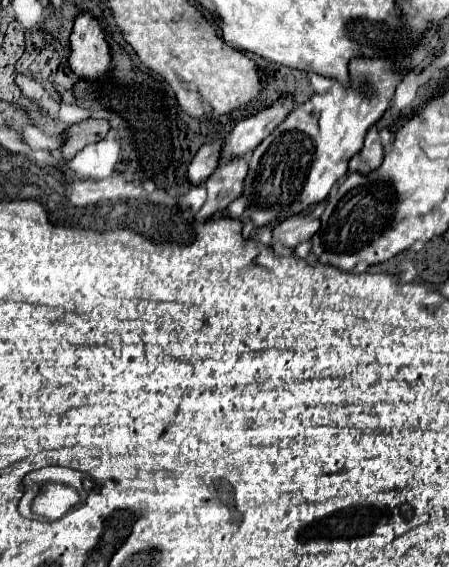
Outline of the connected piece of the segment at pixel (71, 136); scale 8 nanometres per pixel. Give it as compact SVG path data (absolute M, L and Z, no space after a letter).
M84 119L84 121L68 127L64 133L64 143L60 147L60 155L64 157L64 161L70 161L86 145L104 139L108 129L110 129L110 125L104 119Z

